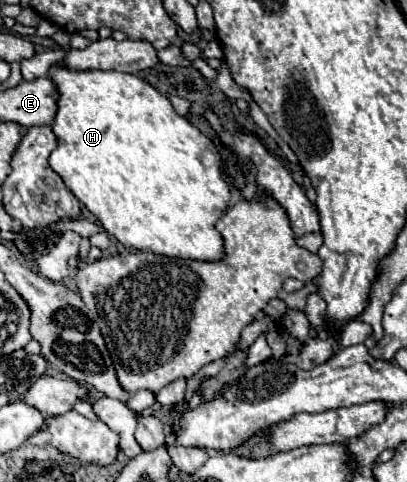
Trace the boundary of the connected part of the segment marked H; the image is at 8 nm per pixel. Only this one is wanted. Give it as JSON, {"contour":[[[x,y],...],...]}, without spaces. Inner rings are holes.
{"contour":[[[51,65],[49,79],[55,83],[55,89],[59,93],[57,97],[57,115],[53,121],[53,133],[57,137],[57,149],[49,155],[51,169],[63,179],[63,183],[71,189],[71,193],[99,219],[103,229],[115,237],[119,243],[123,243],[129,249],[137,251],[153,251],[167,257],[179,257],[179,259],[199,259],[199,261],[217,261],[223,257],[223,237],[217,233],[215,223],[227,209],[229,201],[229,183],[223,177],[223,159],[211,139],[207,139],[197,127],[193,127],[185,117],[177,115],[171,101],[161,95],[153,85],[143,81],[141,77],[135,77],[131,73],[117,73],[117,71],[75,71],[67,65]]]}

